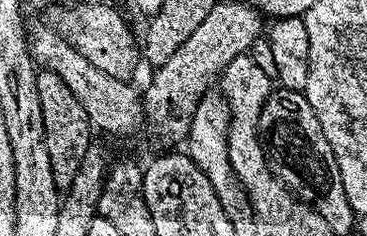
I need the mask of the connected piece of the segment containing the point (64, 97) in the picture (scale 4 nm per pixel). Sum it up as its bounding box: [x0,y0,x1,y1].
[36,69,94,189]

